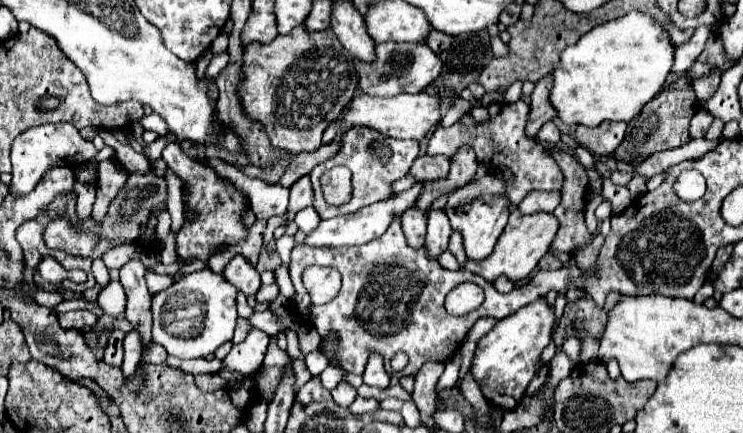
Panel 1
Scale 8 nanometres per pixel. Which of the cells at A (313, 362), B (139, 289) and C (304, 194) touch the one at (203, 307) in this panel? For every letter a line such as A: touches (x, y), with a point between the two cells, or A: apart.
A: apart
B: touches (151, 320)
C: apart

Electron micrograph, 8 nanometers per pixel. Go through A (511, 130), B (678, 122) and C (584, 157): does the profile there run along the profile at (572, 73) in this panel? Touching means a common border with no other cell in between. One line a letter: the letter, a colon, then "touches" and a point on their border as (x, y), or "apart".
A: apart
B: touches (644, 105)
C: apart

